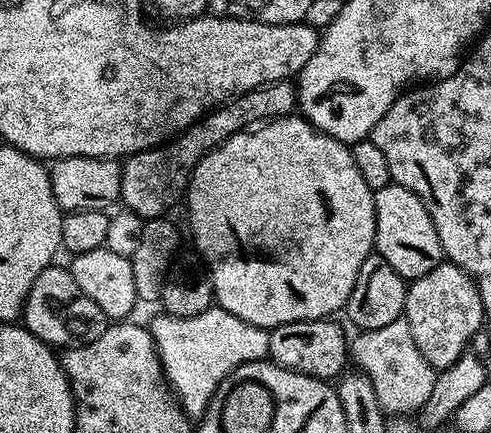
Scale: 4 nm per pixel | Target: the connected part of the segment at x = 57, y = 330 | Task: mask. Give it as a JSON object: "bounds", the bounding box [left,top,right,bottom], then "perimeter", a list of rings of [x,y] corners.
{"bounds":[21,264,109,348],"perimeter":[[[52,264],[33,280],[33,288],[29,288],[29,296],[23,305],[21,315],[22,325],[33,336],[37,336],[42,342],[47,343],[52,348],[70,348],[73,346],[84,346],[93,344],[101,332],[105,332],[109,325],[109,320],[85,292],[81,292],[81,287],[77,280],[73,280],[70,269],[66,265]]]}

